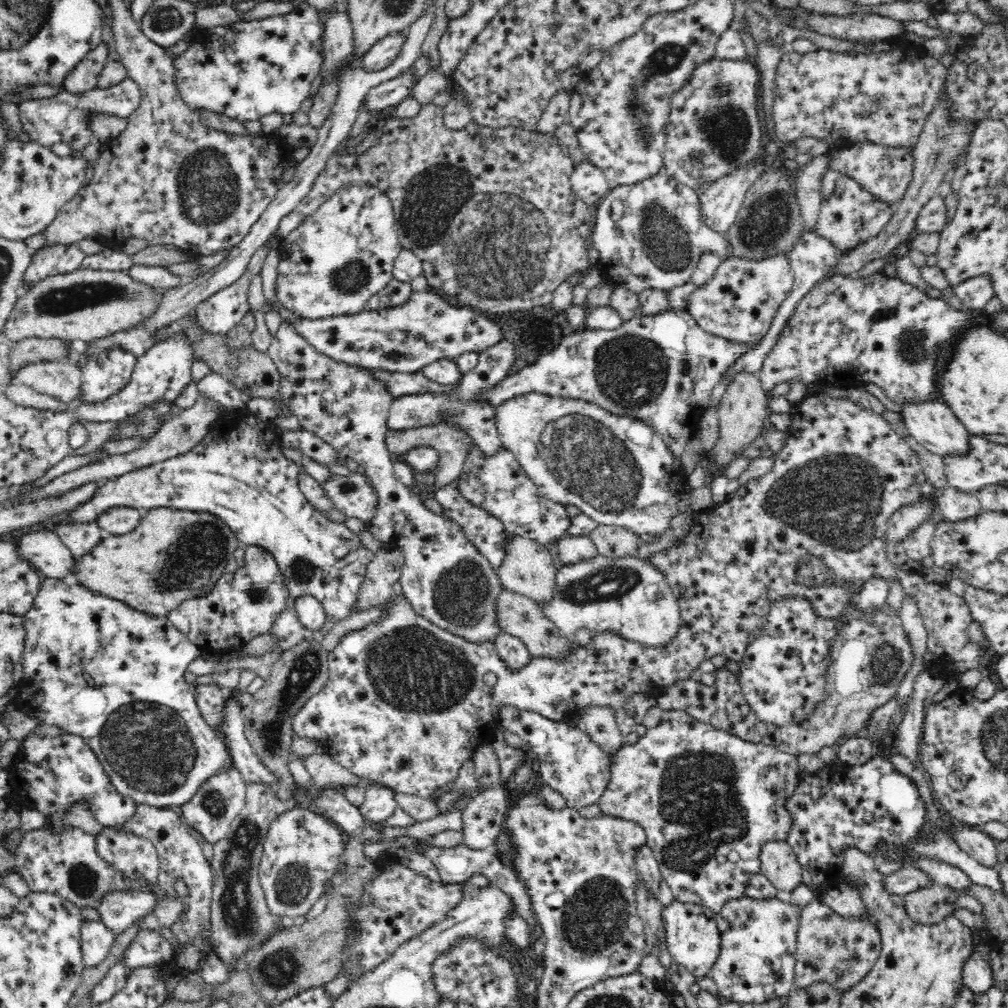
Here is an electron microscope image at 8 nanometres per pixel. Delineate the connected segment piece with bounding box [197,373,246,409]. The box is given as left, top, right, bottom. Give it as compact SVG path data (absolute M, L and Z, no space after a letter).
M208 373L197 382L199 392L219 402L226 409L238 409L245 406L246 399L230 381L218 374Z

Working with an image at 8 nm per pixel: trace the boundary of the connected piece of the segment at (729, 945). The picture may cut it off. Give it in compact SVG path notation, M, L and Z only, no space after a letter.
M747 896L728 900L716 912L716 925L720 931L720 950L715 966L712 966L708 977L711 977L719 994L727 1002L754 1005L771 999L787 997L795 985L795 954L797 953L797 930L802 906L792 904L787 896L753 899Z

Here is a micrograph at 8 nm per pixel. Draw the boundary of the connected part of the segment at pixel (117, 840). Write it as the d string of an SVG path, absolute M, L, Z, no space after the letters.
M125 825L116 827L104 827L96 835L96 848L97 853L116 870L126 877L130 878L145 878L151 884L157 886L158 868L158 853L154 848L154 845L147 839L137 834L134 834L131 830L128 830Z

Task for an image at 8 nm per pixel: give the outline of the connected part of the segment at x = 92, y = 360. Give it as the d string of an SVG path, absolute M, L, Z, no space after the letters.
M121 346L100 352L84 350L76 368L82 371L82 403L100 402L116 394L130 382L137 356Z

